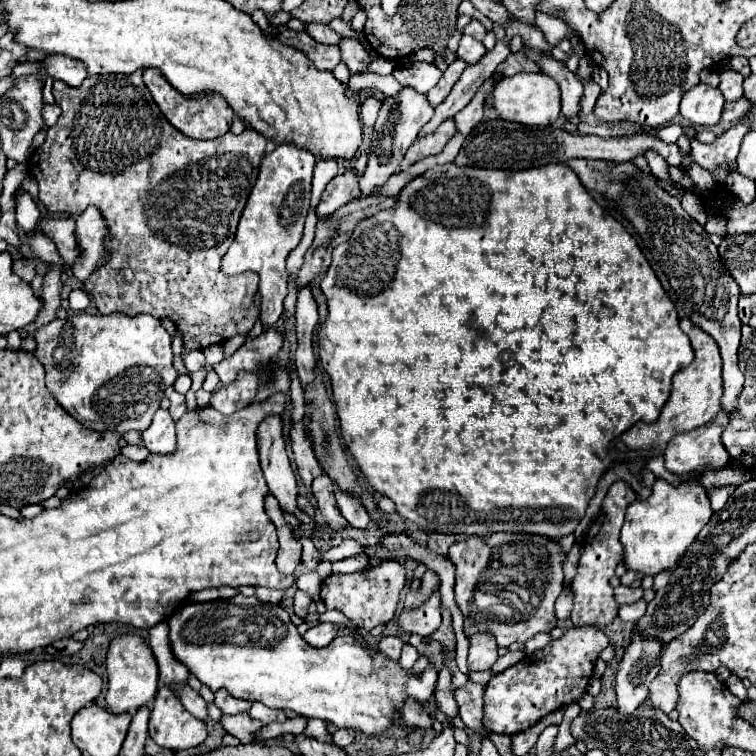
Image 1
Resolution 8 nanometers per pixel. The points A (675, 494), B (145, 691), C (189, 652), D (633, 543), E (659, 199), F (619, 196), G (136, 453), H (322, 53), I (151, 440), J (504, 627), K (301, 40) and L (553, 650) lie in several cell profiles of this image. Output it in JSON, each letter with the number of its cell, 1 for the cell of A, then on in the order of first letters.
{"A":1,"B":2,"C":3,"D":1,"E":4,"F":4,"G":5,"H":6,"I":7,"J":8,"K":6,"L":9}

